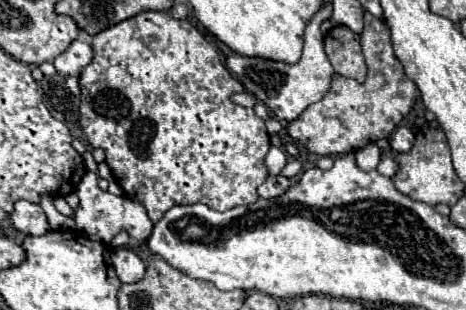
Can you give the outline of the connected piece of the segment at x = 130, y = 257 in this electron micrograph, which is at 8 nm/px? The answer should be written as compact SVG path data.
M126 246L112 250L112 266L116 270L118 280L124 284L132 284L132 282L142 280L144 272L146 272L146 266L140 260L140 256Z

